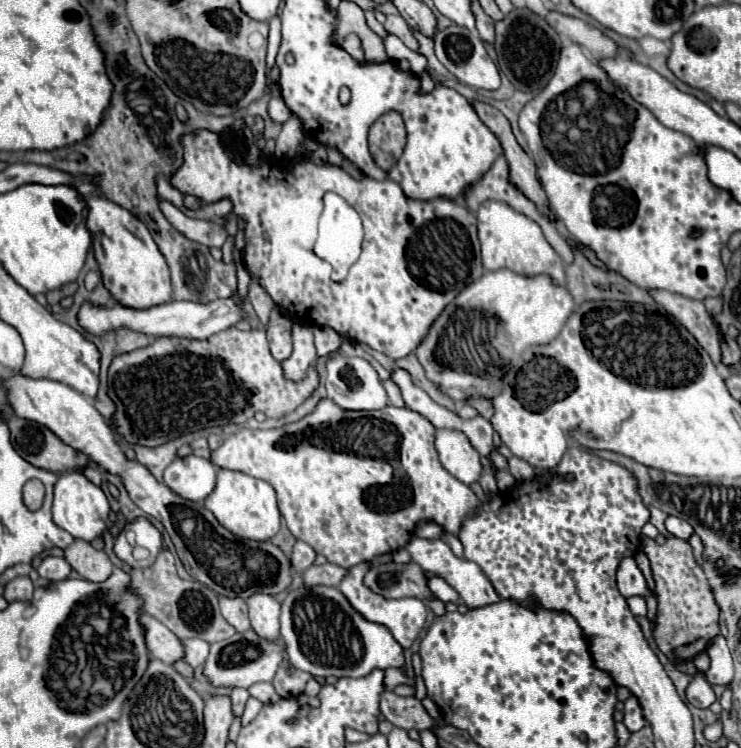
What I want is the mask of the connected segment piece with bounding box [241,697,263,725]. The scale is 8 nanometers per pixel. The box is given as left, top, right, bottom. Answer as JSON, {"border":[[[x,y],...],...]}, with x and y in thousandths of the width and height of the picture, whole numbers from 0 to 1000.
{"border":[[[339,932],[336,937],[333,937],[333,943],[331,943],[331,951],[328,951],[328,956],[325,956],[325,964],[328,964],[328,969],[336,969],[344,959],[347,959],[347,953],[350,953],[350,948],[355,945],[355,940],[350,937],[350,934],[344,934],[344,932]]]}

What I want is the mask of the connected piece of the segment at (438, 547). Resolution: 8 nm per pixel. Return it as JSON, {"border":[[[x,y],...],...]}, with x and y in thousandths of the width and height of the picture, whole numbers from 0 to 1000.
{"border":[[[557,718],[549,729],[549,737],[555,742],[555,747],[560,753],[565,753],[574,763],[601,774],[619,795],[622,801],[628,803],[630,811],[649,811],[649,809],[660,809],[660,806],[671,806],[676,798],[671,795],[671,790],[665,787],[663,777],[657,774],[657,769],[649,763],[649,758],[633,747],[625,747],[625,745],[617,745],[609,731],[598,723],[598,721],[571,721],[571,718]]]}

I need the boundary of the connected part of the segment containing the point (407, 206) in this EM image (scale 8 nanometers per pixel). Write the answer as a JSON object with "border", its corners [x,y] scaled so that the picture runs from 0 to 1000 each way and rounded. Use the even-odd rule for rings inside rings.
{"border":[[[266,175],[260,180],[250,180],[247,183],[247,191],[250,191],[250,215],[247,215],[247,223],[233,234],[231,239],[231,247],[239,250],[244,258],[258,258],[258,261],[266,261],[274,266],[274,271],[287,271],[293,266],[301,266],[301,263],[309,263],[314,269],[314,282],[323,293],[331,295],[331,338],[328,338],[328,346],[331,346],[331,354],[339,365],[339,370],[344,370],[358,386],[360,392],[368,397],[368,402],[401,432],[417,432],[417,434],[439,434],[439,437],[449,437],[457,448],[463,451],[471,451],[482,459],[495,459],[498,464],[520,472],[522,477],[528,480],[541,480],[552,472],[560,469],[563,459],[568,459],[568,453],[576,448],[582,432],[592,424],[592,418],[614,400],[614,394],[636,376],[644,376],[649,368],[652,368],[652,357],[649,357],[649,344],[646,344],[646,320],[644,320],[644,293],[641,287],[628,277],[628,274],[619,274],[614,269],[606,269],[606,266],[582,266],[582,269],[557,269],[552,263],[544,261],[541,250],[528,242],[528,239],[517,239],[517,242],[506,242],[506,239],[498,239],[498,237],[487,237],[487,239],[476,239],[474,234],[468,234],[460,223],[452,223],[452,221],[425,221],[420,215],[401,215],[401,223],[398,229],[395,226],[385,226],[379,229],[379,223],[371,221],[368,213],[360,213],[360,223],[358,223],[358,215],[352,221],[344,221],[344,223],[336,223],[328,218],[325,207],[320,205],[309,205],[309,191],[314,194],[314,189],[304,180],[290,180],[285,175]],[[439,258],[455,258],[460,261],[484,287],[487,287],[487,295],[490,295],[490,309],[493,309],[493,317],[490,317],[490,325],[487,325],[487,341],[484,346],[476,352],[471,368],[452,378],[447,376],[447,354],[441,349],[433,349],[425,336],[422,336],[422,328],[425,328],[425,320],[428,320],[428,279],[436,277],[433,266]]]}

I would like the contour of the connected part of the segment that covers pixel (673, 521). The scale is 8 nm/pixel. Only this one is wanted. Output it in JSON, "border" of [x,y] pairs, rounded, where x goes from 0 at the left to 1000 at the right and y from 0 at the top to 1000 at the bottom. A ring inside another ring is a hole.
{"border":[[[908,689],[900,691],[897,705],[900,705],[900,710],[903,710],[906,715],[919,718],[919,721],[930,721],[930,715],[935,713],[935,705],[933,705],[927,697],[922,697],[922,694],[916,694],[916,691],[908,691]]]}

